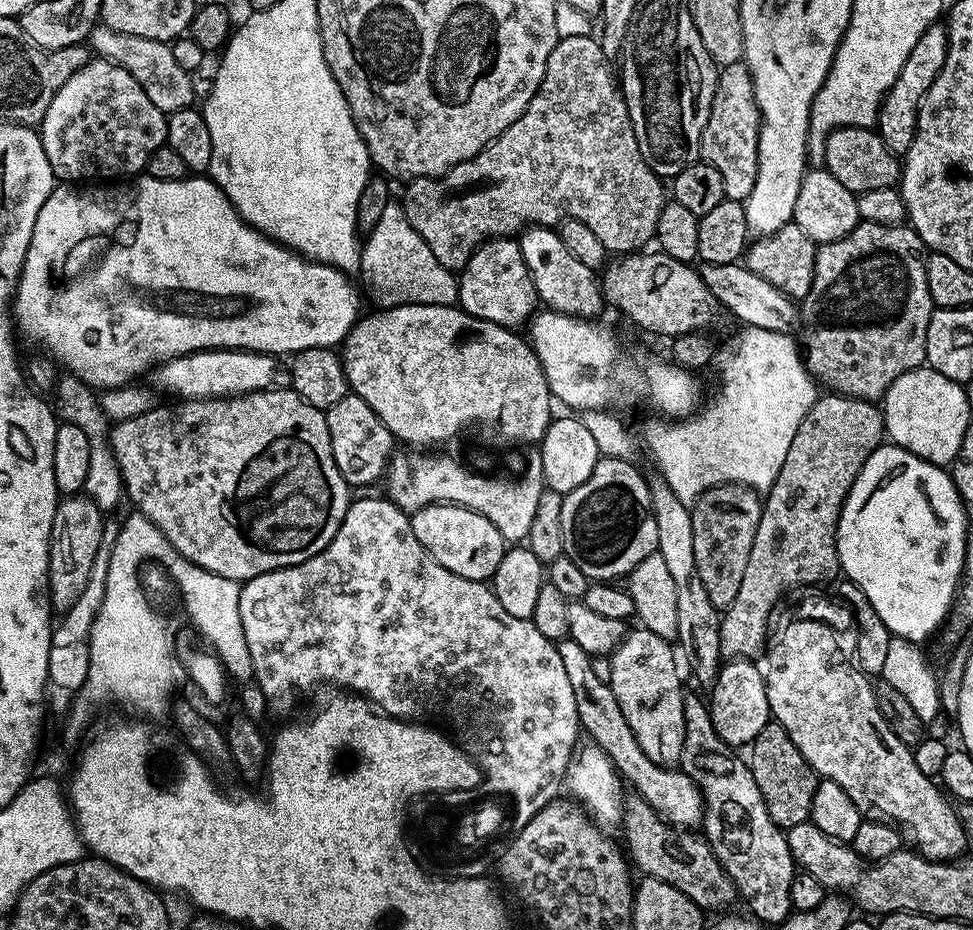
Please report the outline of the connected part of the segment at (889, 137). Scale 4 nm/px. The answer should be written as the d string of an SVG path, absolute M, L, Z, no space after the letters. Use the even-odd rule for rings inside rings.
M943 23L931 24L922 34L922 38L914 42L914 50L910 50L910 58L904 63L902 70L896 76L894 86L890 86L884 101L880 103L878 131L880 141L887 146L889 152L907 154L910 150L910 142L914 142L916 133L920 103L926 90L930 90L934 78L938 78L938 70L942 70L947 53L948 30Z

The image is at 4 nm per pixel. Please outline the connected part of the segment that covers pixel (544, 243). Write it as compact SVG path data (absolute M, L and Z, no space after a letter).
M528 226L519 233L518 239L539 303L545 309L567 316L599 317L600 304L602 305L601 281L594 269L586 266L586 262L578 262L578 258L566 250L566 242L562 242L555 227Z

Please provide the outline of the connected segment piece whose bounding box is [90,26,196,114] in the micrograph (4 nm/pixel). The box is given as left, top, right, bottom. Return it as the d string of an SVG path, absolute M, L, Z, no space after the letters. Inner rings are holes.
M97 26L93 28L90 35L90 48L97 57L130 70L138 86L146 90L150 102L154 102L154 106L158 106L158 110L162 110L165 114L182 111L183 108L191 108L196 104L196 88L192 85L193 77L186 70L182 70L178 62L174 62L172 49L165 41L138 38L134 34L118 34L109 28Z

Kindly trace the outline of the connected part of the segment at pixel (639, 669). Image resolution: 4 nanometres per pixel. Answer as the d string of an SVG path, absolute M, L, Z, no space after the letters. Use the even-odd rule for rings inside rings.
M642 626L629 631L619 646L610 654L610 678L608 683L622 706L622 714L634 730L642 754L663 768L679 765L684 741L684 697L680 692L680 672L676 669L677 653L672 653L673 645L667 640L658 638Z

